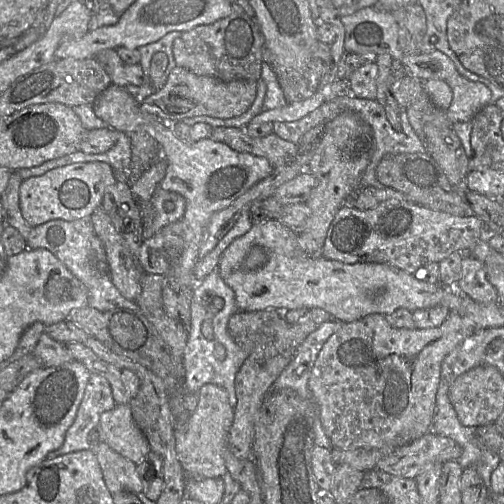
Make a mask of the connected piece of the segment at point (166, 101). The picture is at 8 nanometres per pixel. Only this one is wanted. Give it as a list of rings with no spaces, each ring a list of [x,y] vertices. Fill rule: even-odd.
[[[175,66],[169,73],[164,86],[145,98],[140,103],[140,107],[142,111],[168,124],[203,115],[230,119],[244,114],[252,106],[256,95],[257,81],[255,80],[224,82],[211,76],[196,75],[182,67]]]

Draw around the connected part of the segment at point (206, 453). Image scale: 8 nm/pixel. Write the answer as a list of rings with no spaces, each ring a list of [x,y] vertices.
[[[204,384],[197,395],[197,406],[188,423],[183,429],[175,430],[176,454],[187,476],[221,478],[227,472],[224,452],[228,446],[228,432],[234,419],[234,410],[228,393],[216,384]]]

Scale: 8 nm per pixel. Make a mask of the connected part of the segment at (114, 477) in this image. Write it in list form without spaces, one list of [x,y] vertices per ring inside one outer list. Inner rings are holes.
[[[99,424],[91,431],[90,441],[101,467],[105,484],[112,494],[121,491],[142,492],[137,464],[100,441]]]

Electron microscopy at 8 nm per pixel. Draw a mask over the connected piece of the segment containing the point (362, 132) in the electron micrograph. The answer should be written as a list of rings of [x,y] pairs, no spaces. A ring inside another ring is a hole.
[[[341,113],[328,125],[306,169],[317,178],[317,185],[306,201],[310,216],[298,233],[299,246],[307,255],[313,258],[323,256],[329,227],[343,206],[345,198],[362,189],[361,177],[370,162],[373,150],[372,130],[357,114]]]

